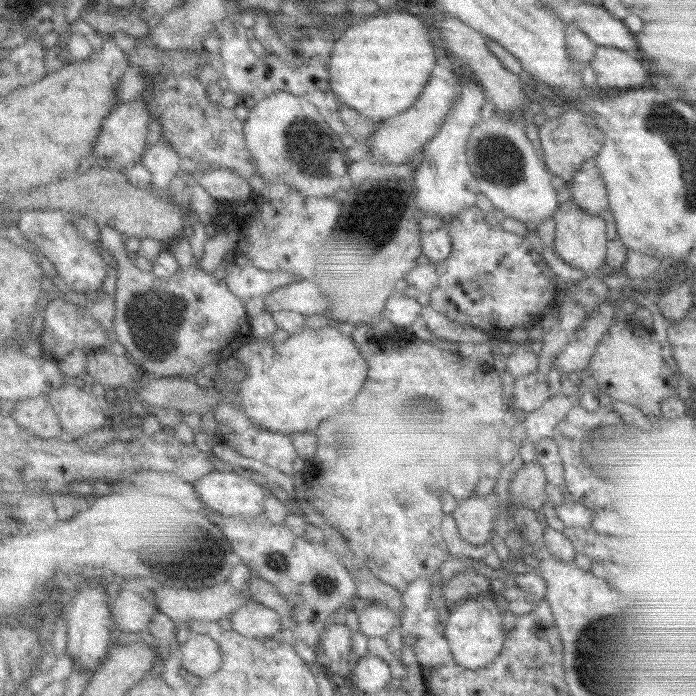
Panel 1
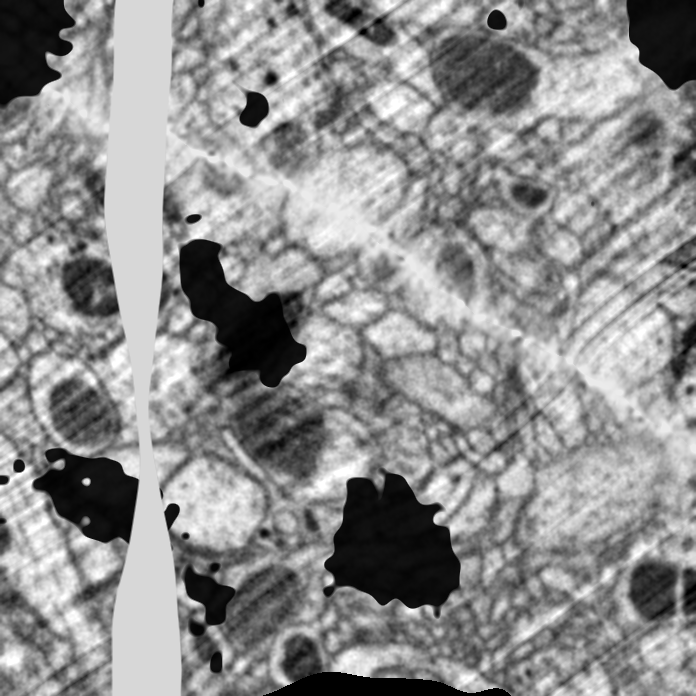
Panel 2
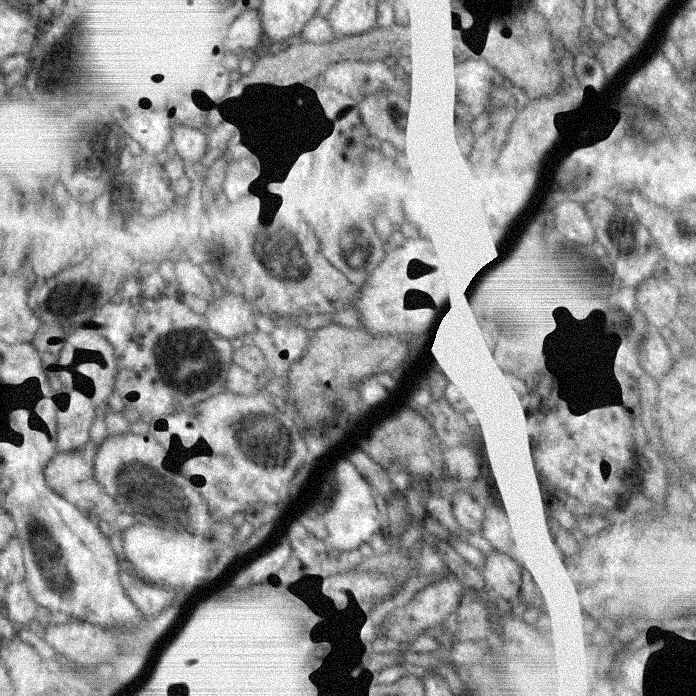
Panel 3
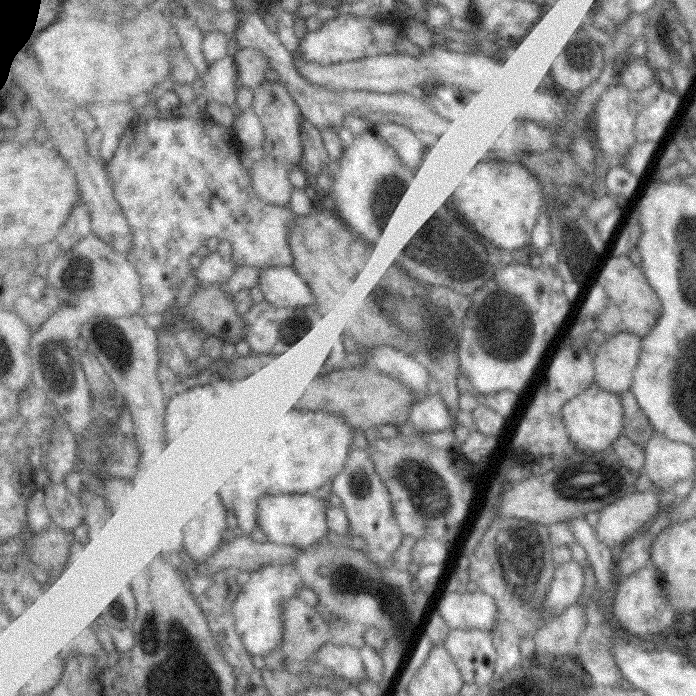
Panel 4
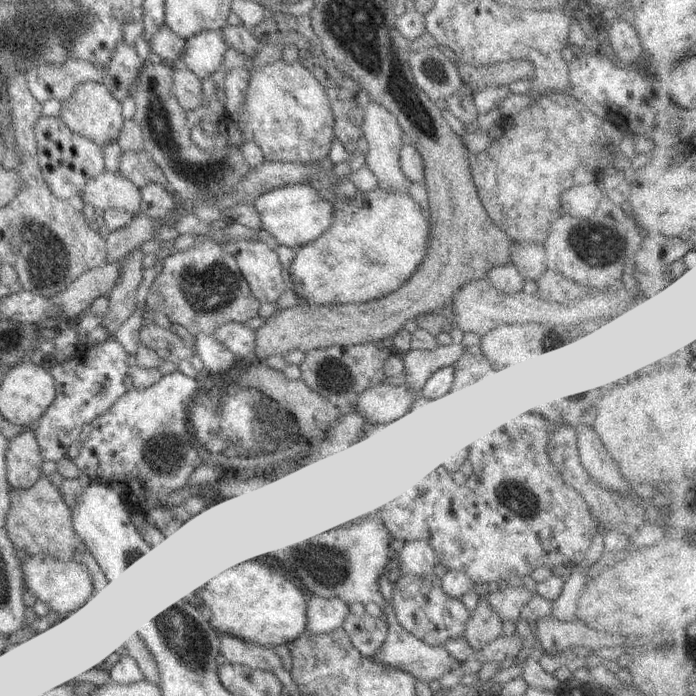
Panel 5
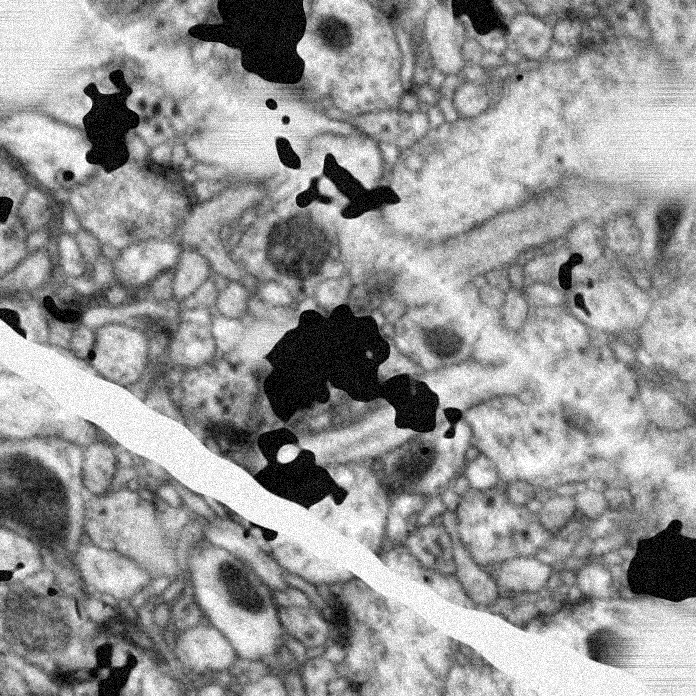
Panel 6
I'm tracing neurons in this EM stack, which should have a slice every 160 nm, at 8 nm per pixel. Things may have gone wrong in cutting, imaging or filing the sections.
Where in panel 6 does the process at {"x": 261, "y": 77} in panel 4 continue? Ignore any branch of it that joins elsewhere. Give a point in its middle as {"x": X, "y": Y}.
{"x": 557, "y": 510}

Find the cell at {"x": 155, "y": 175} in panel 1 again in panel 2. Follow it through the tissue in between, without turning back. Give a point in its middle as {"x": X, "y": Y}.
{"x": 448, "y": 486}

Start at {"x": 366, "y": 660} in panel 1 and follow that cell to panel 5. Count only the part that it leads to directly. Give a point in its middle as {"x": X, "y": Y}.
{"x": 203, "y": 54}

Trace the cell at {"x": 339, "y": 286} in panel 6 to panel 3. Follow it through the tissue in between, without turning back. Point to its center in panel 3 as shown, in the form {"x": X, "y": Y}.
{"x": 291, "y": 343}

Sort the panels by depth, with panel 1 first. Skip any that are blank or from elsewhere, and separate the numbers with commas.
1, 2, 3, 4, 5, 6

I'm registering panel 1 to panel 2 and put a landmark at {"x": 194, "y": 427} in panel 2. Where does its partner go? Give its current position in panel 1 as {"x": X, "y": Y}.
{"x": 396, "y": 157}

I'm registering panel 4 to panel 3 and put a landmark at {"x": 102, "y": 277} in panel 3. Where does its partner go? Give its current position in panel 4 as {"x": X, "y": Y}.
{"x": 572, "y": 488}

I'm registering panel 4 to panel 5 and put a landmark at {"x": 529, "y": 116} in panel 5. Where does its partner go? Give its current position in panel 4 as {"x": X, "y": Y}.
{"x": 9, "y": 497}

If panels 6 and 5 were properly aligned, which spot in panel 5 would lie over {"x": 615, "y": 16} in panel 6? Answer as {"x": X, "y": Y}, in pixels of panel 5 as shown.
{"x": 535, "y": 86}

